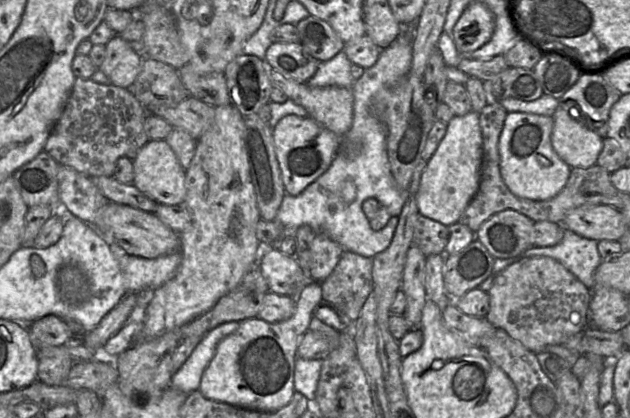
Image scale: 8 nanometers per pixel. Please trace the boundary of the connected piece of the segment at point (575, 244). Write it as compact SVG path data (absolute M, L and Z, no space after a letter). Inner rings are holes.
M564 228L562 240L554 246L530 247L519 256L495 259L491 275L478 288L488 292L492 287L494 278L506 267L521 259L537 256L547 256L557 260L593 291L595 286L594 274L602 262L598 242L582 237L567 228Z

